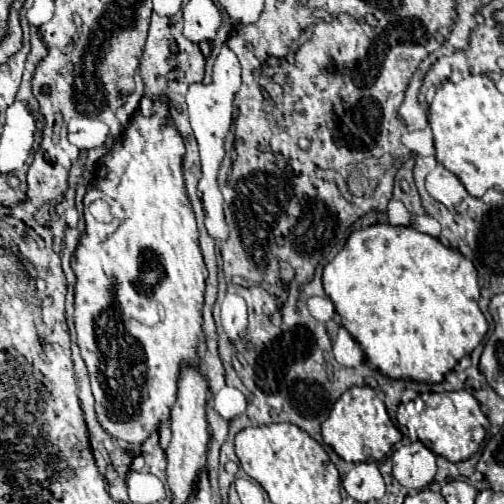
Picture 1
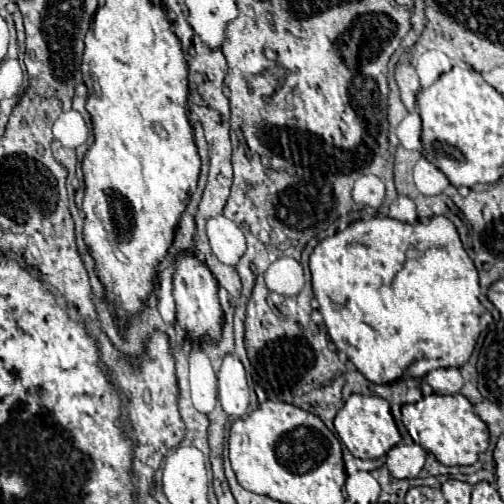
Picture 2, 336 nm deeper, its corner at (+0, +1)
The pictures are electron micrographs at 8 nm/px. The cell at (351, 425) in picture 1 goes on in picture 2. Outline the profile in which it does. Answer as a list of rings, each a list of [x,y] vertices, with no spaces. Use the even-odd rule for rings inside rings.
[[[352,394],[346,400],[344,408],[336,414],[334,428],[336,428],[342,444],[356,458],[380,458],[400,442],[400,432],[396,428],[396,422],[392,418],[392,414],[390,414],[390,406],[380,396]]]

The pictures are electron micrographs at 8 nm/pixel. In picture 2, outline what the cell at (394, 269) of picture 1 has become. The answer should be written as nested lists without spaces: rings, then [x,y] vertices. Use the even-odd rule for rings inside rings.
[[[436,216],[432,220],[426,222],[416,222],[416,224],[404,224],[400,220],[394,218],[372,218],[368,222],[358,220],[354,224],[350,224],[346,230],[324,238],[322,242],[316,244],[314,252],[310,254],[310,272],[312,272],[312,286],[314,286],[314,296],[318,298],[320,304],[320,314],[324,316],[324,324],[328,328],[328,336],[330,340],[336,344],[338,350],[342,350],[348,360],[374,384],[392,384],[396,380],[400,380],[402,376],[410,374],[412,378],[422,378],[426,376],[426,372],[434,370],[434,368],[450,368],[450,366],[464,366],[476,346],[476,340],[480,336],[480,332],[485,330],[493,323],[493,317],[490,312],[480,304],[478,294],[480,294],[480,284],[478,284],[478,272],[472,264],[472,260],[468,258],[466,250],[462,248],[462,242],[458,238],[458,232],[454,228],[454,224],[444,218],[444,216]]]

